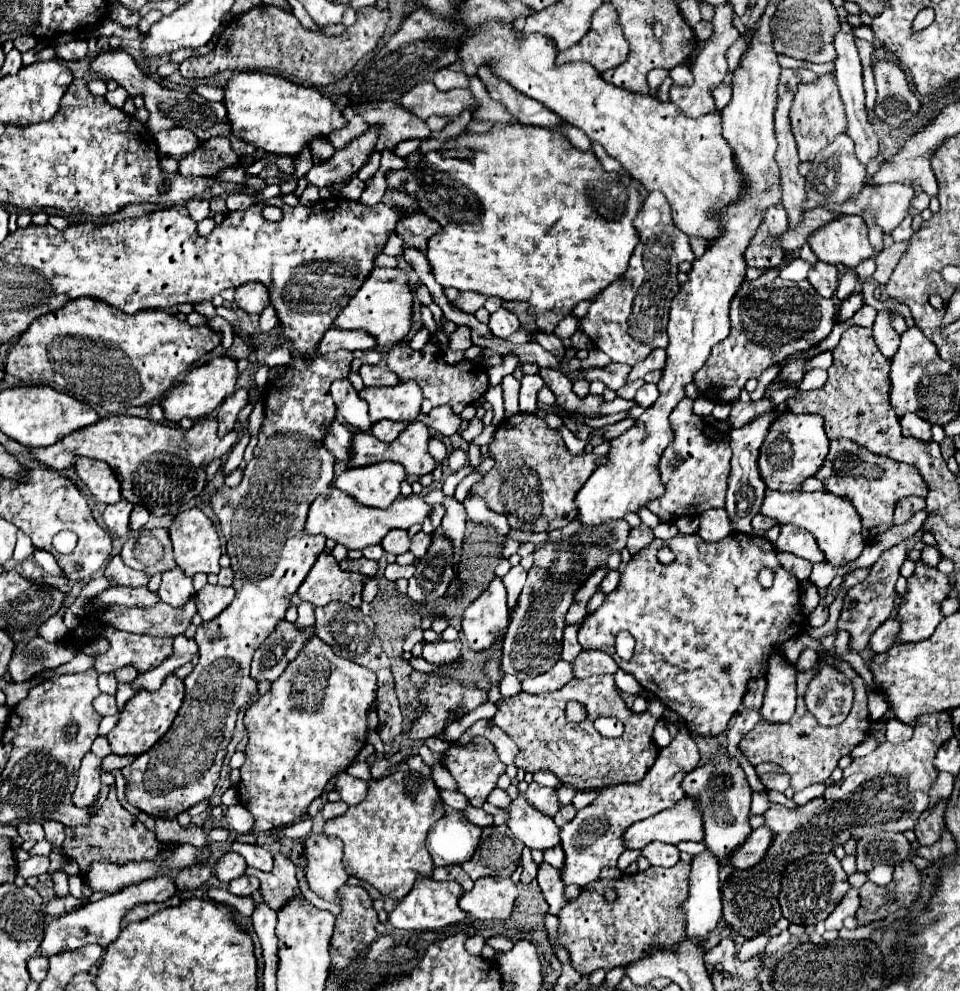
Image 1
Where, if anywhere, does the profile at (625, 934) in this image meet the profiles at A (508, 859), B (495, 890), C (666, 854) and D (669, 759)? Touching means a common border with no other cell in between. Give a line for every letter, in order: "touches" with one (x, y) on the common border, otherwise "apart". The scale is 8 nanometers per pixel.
A: apart
B: apart
C: touches (665, 866)
D: touches (590, 882)

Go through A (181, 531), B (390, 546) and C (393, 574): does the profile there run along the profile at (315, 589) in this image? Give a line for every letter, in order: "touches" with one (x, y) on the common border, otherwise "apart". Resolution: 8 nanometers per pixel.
A: apart
B: apart
C: apart

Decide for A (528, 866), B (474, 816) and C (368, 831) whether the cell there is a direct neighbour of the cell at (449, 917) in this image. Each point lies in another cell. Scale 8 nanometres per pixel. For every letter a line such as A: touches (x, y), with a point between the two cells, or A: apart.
A: apart
B: apart
C: touches (413, 884)

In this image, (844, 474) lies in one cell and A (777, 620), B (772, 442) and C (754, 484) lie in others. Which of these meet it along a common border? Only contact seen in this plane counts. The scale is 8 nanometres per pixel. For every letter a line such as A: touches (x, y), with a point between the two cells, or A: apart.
A: apart
B: touches (824, 458)
C: apart

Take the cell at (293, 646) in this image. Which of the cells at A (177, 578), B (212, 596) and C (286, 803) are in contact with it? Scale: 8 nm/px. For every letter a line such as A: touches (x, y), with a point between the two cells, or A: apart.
A: apart
B: apart
C: touches (293, 658)

